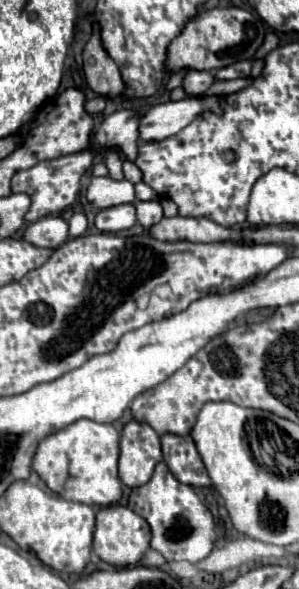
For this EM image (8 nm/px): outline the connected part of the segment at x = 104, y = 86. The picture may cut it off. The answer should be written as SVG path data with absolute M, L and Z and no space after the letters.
M94 23L94 31L90 41L84 47L84 73L86 81L98 95L116 97L124 91L124 81L112 57L108 57L102 41L100 41L100 27Z

